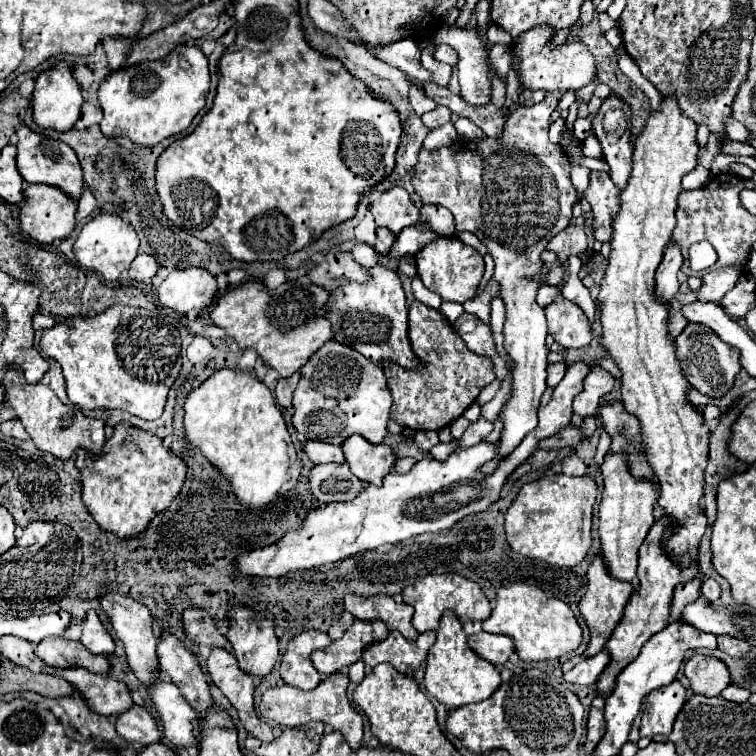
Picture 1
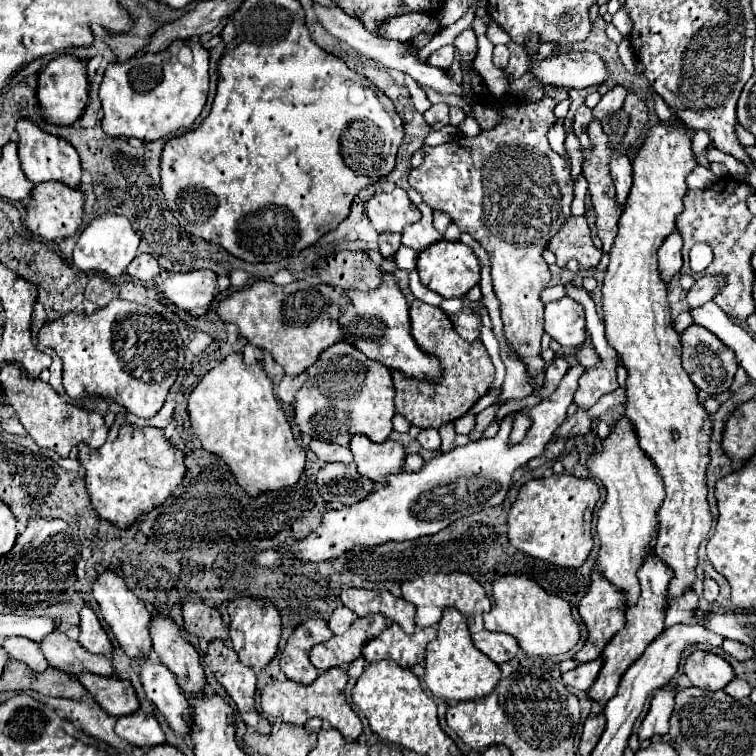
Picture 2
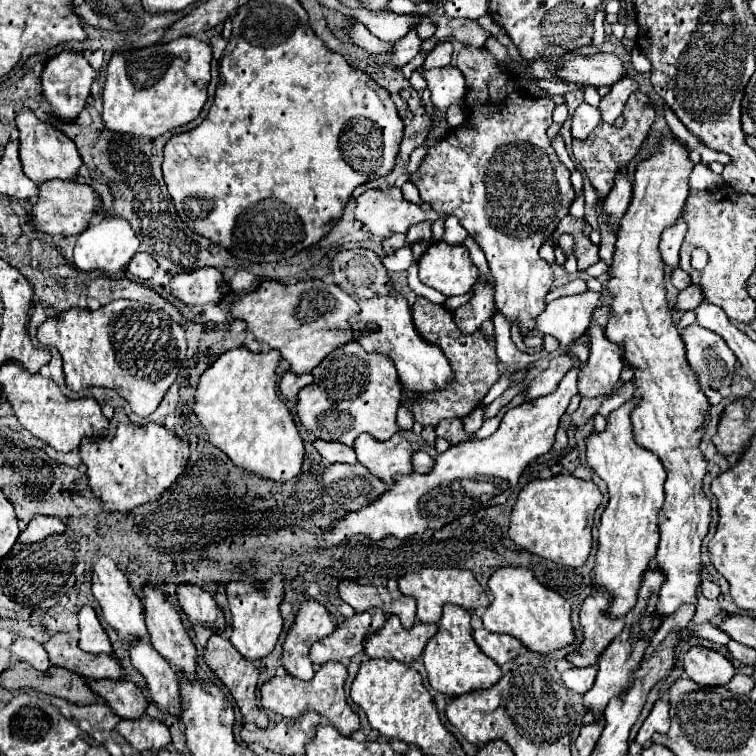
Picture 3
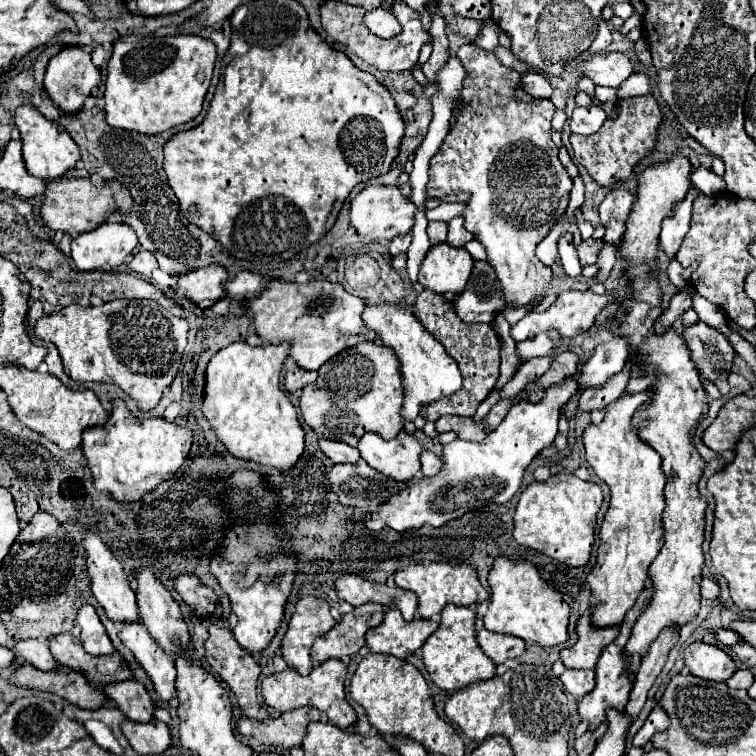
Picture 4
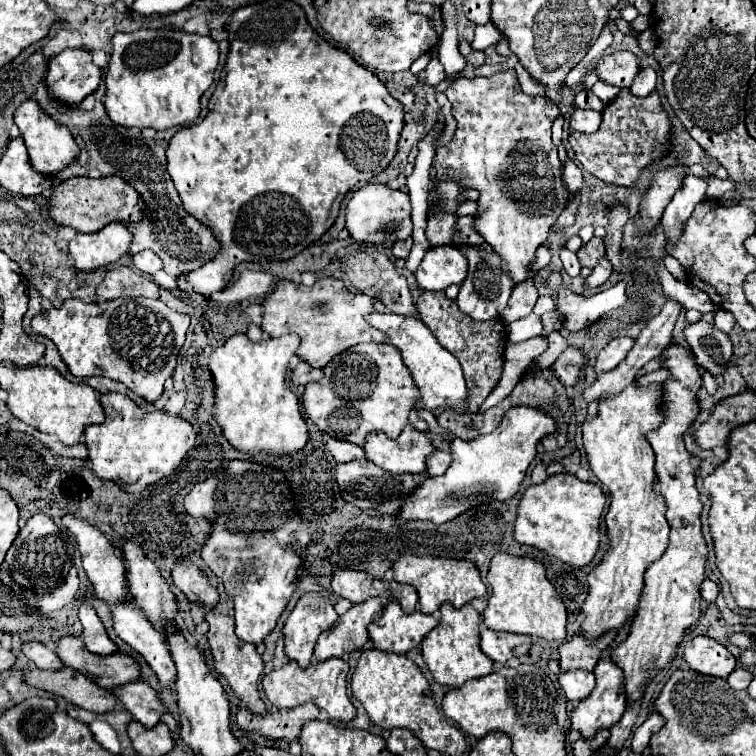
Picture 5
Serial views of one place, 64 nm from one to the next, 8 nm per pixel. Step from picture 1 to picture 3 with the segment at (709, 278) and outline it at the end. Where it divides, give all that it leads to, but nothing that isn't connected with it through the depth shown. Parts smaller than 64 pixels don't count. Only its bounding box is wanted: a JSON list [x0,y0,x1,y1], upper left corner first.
[674,284,702,312]

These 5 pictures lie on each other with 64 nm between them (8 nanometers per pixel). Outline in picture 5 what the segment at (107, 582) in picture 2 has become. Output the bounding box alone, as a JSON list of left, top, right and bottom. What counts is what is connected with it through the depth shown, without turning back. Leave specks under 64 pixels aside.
[62,514,128,604]

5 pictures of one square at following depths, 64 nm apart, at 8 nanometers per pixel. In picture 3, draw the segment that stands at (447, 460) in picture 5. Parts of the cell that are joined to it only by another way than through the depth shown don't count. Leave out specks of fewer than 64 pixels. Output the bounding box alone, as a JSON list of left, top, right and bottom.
[412,450,434,474]

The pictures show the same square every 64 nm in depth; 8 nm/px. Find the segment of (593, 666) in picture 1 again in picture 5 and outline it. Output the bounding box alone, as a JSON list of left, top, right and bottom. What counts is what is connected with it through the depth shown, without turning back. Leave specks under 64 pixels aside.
[560,670,594,702]

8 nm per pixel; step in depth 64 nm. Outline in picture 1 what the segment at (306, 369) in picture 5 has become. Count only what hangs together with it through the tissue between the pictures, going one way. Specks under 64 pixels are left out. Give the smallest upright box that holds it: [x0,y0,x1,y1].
[274,374,300,408]

